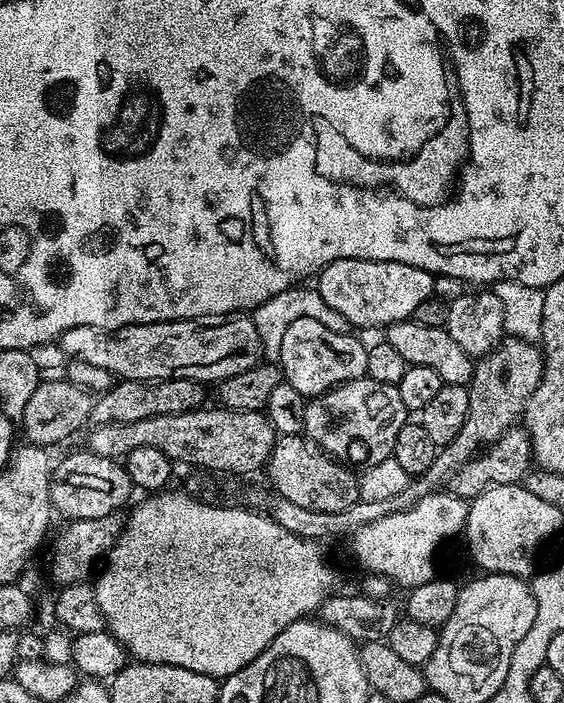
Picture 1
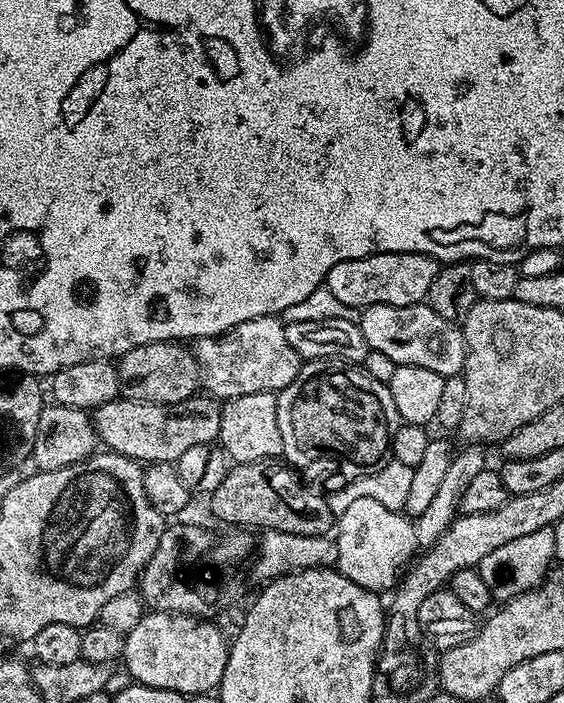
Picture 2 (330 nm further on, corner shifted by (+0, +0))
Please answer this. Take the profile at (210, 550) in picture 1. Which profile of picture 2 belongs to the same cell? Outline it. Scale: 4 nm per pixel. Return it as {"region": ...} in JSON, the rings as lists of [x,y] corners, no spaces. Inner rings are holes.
{"region":[[[359,498],[347,507],[338,517],[334,539],[338,546],[336,571],[350,578],[350,582],[377,594],[388,594],[395,589],[402,569],[413,559],[418,548],[415,523],[403,511],[388,510],[371,498]]]}

